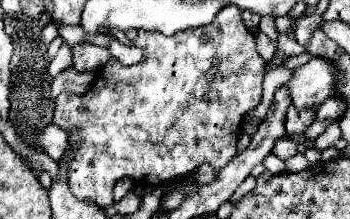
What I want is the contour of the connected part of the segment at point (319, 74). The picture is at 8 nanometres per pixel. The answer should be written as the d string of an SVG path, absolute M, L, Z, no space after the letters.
M311 58L307 64L293 70L285 86L297 110L323 104L333 94L333 64L329 64L329 60Z

